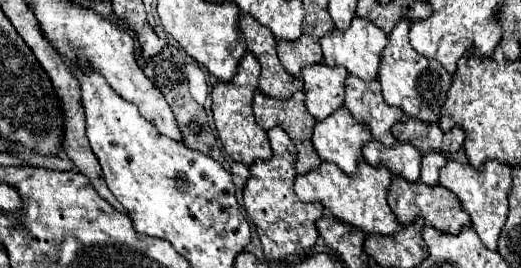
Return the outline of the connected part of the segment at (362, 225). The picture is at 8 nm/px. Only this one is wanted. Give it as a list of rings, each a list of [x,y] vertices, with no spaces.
[[[363,159],[357,163],[357,173],[353,173],[353,177],[341,173],[337,165],[321,161],[317,169],[295,177],[295,193],[301,201],[319,201],[333,217],[361,229],[363,233],[391,235],[399,223],[395,213],[387,205],[389,183],[391,183],[391,173],[387,169],[369,167],[369,163]]]

